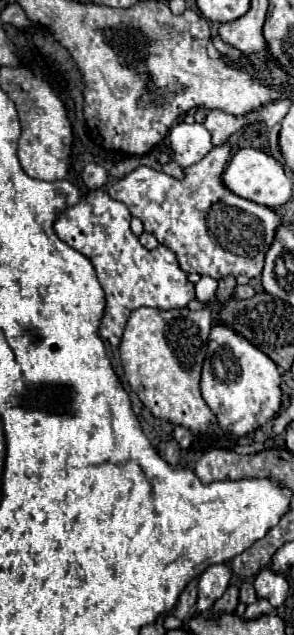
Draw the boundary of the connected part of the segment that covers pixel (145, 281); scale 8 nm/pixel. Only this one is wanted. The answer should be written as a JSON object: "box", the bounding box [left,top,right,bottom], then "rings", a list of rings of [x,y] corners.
{"box":[54,187,194,347],"rings":[[[102,187],[88,191],[76,205],[64,209],[54,221],[54,231],[62,241],[92,261],[106,295],[106,309],[100,321],[100,337],[108,339],[112,347],[120,343],[126,317],[134,309],[142,305],[156,309],[186,307],[186,303],[194,299],[194,285],[178,267],[174,253],[162,245],[152,251],[144,249],[138,237],[130,231],[128,207],[110,199]]]}

